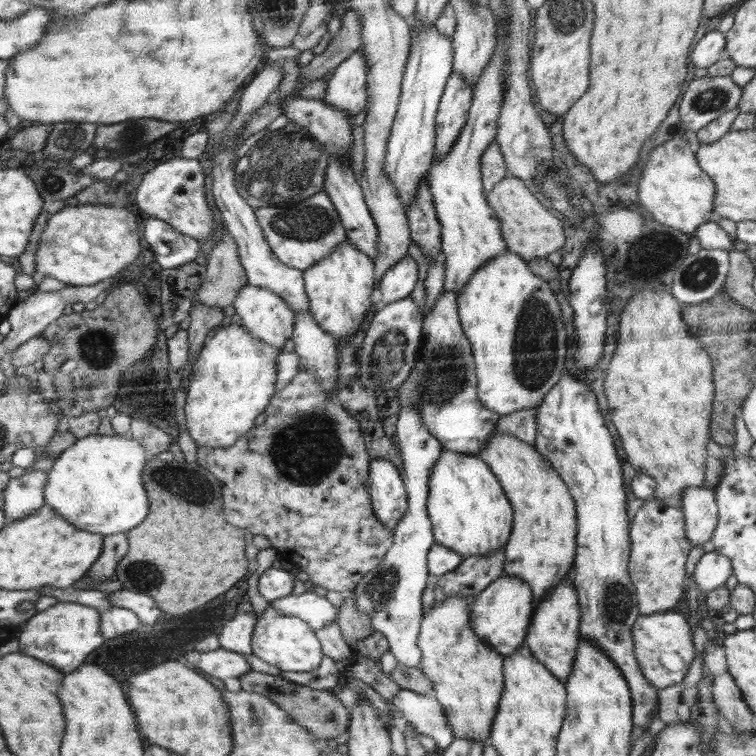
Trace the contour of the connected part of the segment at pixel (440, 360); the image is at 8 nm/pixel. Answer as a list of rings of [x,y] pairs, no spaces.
[[[445,289],[423,315],[422,334],[414,366],[407,380],[399,386],[399,402],[420,412],[428,430],[445,449],[479,455],[497,429],[501,416],[480,401],[474,350],[471,339],[464,334],[458,296],[454,291]]]

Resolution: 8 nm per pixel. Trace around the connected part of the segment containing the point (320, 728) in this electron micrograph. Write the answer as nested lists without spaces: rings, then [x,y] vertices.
[[[250,670],[248,674],[242,674],[238,679],[242,690],[266,695],[272,702],[277,703],[280,708],[286,711],[300,726],[311,731],[316,738],[336,739],[337,736],[348,731],[348,726],[351,724],[349,708],[346,708],[342,701],[332,693],[332,689],[316,690],[306,685],[288,681],[281,677],[279,673],[273,675],[256,672],[255,670]]]

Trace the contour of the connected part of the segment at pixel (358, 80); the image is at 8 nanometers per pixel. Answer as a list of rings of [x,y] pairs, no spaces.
[[[358,47],[336,67],[322,100],[348,116],[355,116],[367,106],[367,99],[366,57],[362,47]]]

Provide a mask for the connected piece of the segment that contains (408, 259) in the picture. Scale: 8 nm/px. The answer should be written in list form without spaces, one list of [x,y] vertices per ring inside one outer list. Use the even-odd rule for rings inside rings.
[[[406,254],[380,280],[378,289],[382,294],[382,301],[384,304],[390,304],[410,296],[416,282],[418,282],[418,265],[409,254]]]

